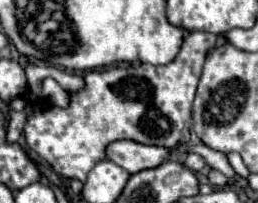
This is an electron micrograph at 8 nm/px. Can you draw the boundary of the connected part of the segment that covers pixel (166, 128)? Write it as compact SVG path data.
M187 33L177 57L167 65L141 63L85 73L85 87L69 95L67 107L51 103L31 105L25 121L27 145L51 163L55 173L67 179L79 179L81 183L85 183L95 163L107 159L105 147L113 141L131 139L143 145L175 149L187 141L195 89L205 53L211 47L215 47L213 33Z

